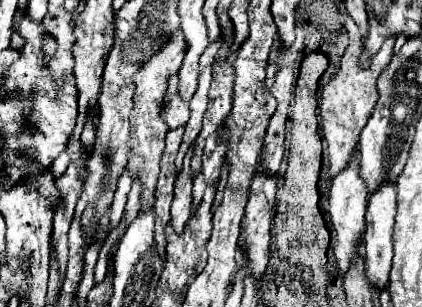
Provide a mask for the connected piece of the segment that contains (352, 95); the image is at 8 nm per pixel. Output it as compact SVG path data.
M347 16L345 20L345 28L349 34L349 44L347 50L341 58L339 70L337 74L331 76L331 80L323 86L320 95L319 104L319 124L321 124L321 138L327 142L327 150L329 150L329 180L335 178L339 172L343 172L343 168L347 168L353 150L357 148L359 142L359 134L363 130L363 126L367 124L367 120L373 114L375 102L379 98L377 94L377 78L381 72L387 68L387 64L391 62L393 56L393 44L395 44L395 36L391 36L389 40L385 40L383 48L379 50L379 54L375 54L371 58L371 68L369 70L361 70L359 68L359 54L363 50L363 38L359 34L359 28L355 26L355 22Z

